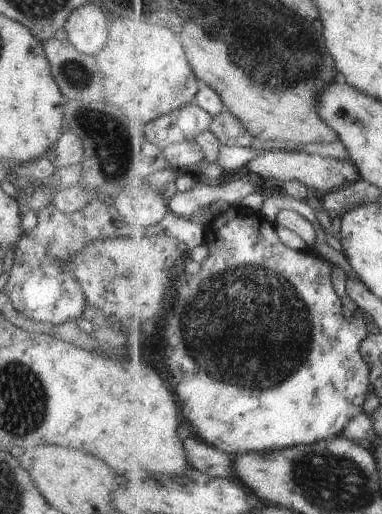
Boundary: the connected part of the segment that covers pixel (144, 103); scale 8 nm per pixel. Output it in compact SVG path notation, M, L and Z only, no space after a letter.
M123 18L110 21L107 42L94 57L102 74L103 100L119 107L129 120L144 120L149 124L185 105L195 103L196 96L203 87L187 58L187 50L181 44L179 36L167 28L143 24L143 20L141 24L135 24L135 20L127 18L127 26Z

